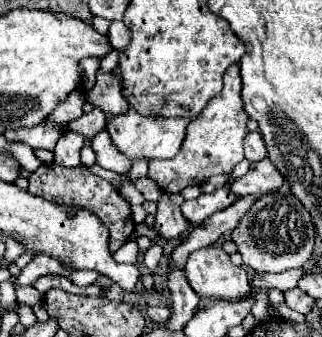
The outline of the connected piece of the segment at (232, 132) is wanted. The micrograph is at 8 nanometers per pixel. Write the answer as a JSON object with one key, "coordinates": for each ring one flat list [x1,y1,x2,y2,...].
{"coordinates":[[231,64,231,68,223,76,223,82,223,90,217,96,213,96,201,112,201,116,187,126,187,134,179,154,171,160,149,160,149,178,155,180,161,190,175,194,187,186,199,186,215,174,233,172,233,168,245,158,243,138,249,132,249,114,245,112,245,104,241,100,239,64]]}

